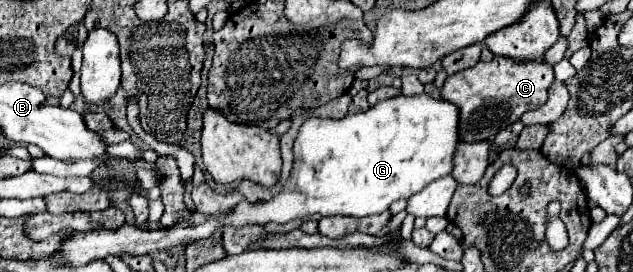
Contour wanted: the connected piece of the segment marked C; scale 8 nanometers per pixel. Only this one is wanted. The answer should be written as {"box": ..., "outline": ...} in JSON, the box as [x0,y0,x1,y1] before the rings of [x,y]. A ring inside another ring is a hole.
{"box":[440,57,554,143],"outline":[[[494,57],[488,63],[480,61],[472,69],[464,69],[464,71],[458,71],[458,73],[450,75],[446,79],[444,87],[440,89],[440,97],[444,101],[454,103],[458,107],[458,111],[460,111],[460,141],[464,141],[464,143],[492,141],[498,131],[502,131],[508,125],[512,125],[514,121],[518,121],[522,117],[522,113],[538,109],[548,99],[548,87],[552,83],[554,83],[554,71],[544,61],[522,61],[522,63],[516,63],[516,61]]]}

